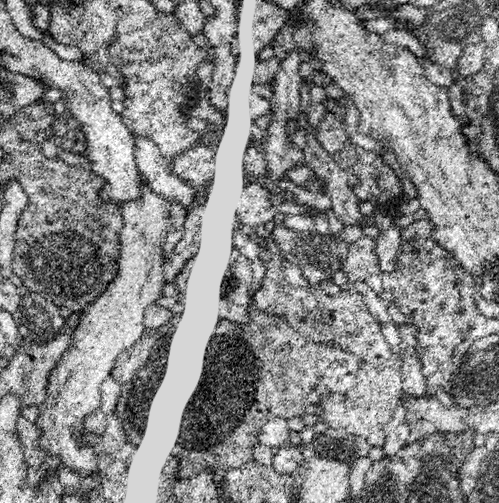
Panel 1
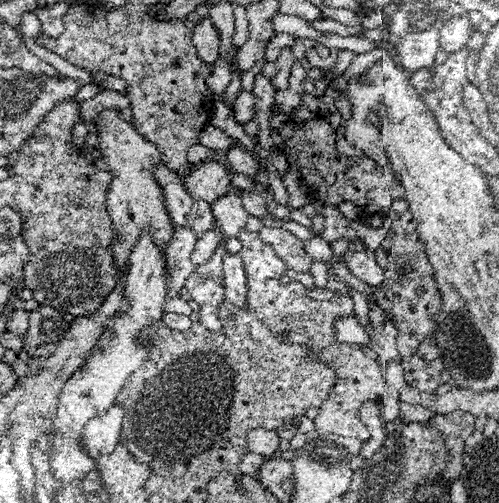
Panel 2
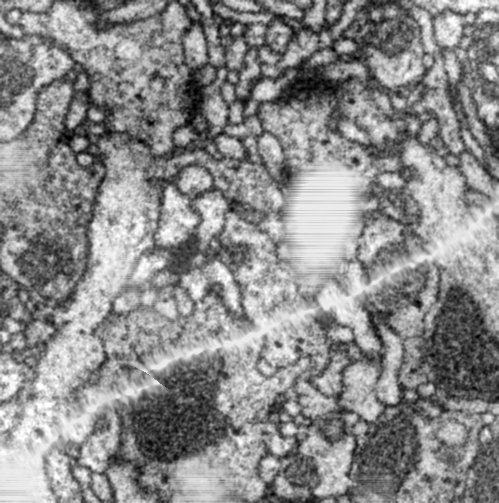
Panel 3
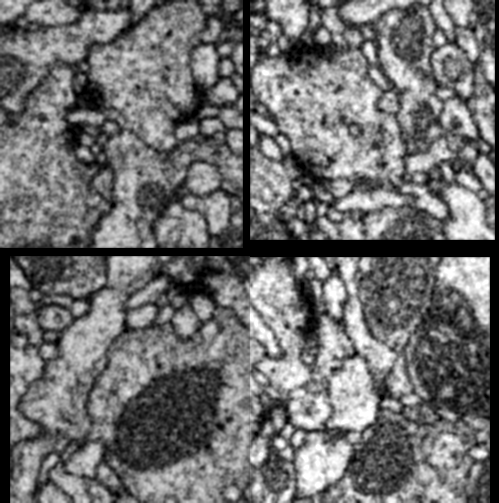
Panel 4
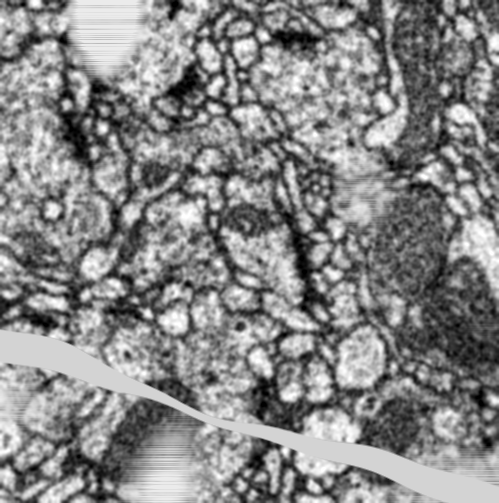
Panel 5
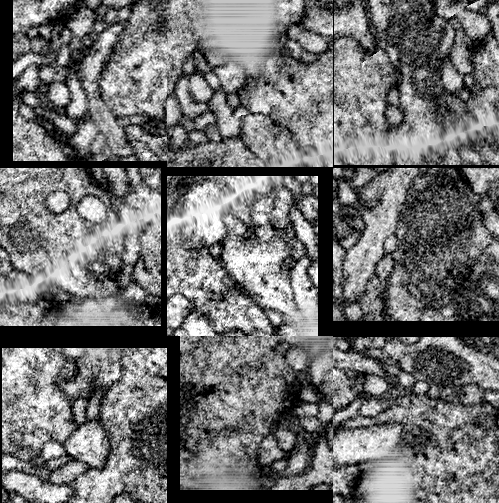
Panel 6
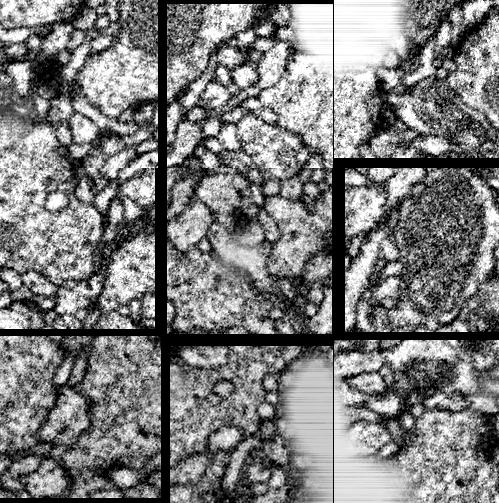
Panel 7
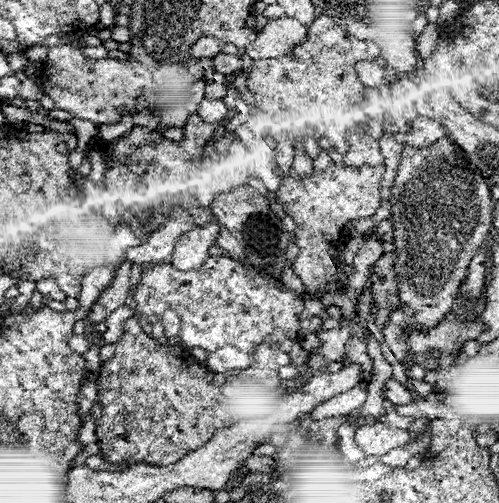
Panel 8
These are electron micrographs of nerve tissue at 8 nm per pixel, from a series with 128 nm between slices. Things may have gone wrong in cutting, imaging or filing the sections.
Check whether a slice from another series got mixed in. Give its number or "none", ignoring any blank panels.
none

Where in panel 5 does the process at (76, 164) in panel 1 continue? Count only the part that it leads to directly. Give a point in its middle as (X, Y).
(30, 154)

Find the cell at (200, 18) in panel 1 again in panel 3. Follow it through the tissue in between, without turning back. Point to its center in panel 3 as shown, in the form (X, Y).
(195, 44)

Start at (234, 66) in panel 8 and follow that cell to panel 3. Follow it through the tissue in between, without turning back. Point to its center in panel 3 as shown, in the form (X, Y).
(235, 54)

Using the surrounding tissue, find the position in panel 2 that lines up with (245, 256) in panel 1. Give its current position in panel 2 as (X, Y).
(230, 263)

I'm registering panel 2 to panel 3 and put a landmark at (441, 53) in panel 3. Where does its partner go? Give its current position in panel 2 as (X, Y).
(454, 44)

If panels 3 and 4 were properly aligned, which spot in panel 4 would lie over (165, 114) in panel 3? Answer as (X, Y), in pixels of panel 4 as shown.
(172, 111)

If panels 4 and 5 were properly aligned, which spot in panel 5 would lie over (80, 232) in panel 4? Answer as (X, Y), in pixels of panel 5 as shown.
(80, 224)

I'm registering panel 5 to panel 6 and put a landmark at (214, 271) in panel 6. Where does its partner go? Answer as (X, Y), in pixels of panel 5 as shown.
(206, 249)

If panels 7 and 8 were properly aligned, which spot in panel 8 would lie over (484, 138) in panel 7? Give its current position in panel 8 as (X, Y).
(482, 136)

